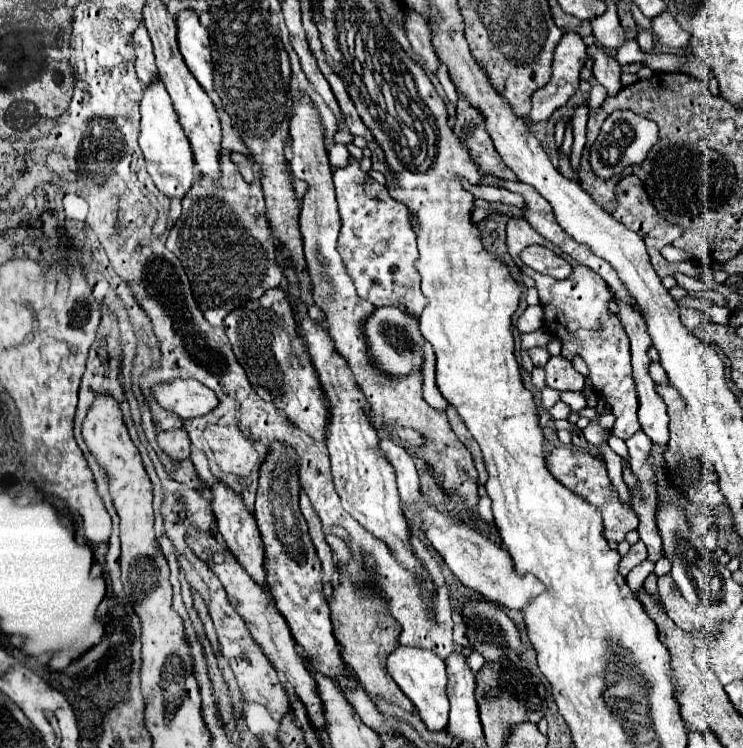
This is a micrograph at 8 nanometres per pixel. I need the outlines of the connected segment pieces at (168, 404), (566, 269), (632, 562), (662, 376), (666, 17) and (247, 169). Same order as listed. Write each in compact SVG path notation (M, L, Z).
M169 380L169 382L161 382L157 386L151 388L151 396L159 402L159 406L163 406L169 412L175 412L179 418L197 418L207 414L209 410L213 410L217 406L217 396L213 390L209 390L207 386L203 386L197 380Z
M532 245L525 248L520 257L524 264L541 274L553 278L567 278L571 274L571 264L565 258L553 254L549 248Z
M639 540L639 542L635 542L633 546L631 546L631 550L621 558L621 562L619 562L619 574L625 578L637 564L641 564L643 560L647 558L647 548L645 548L645 544Z
M651 362L651 366L649 366L649 374L651 374L651 378L653 378L657 384L661 384L661 386L669 386L669 378L667 378L665 370L661 368L661 364Z
M663 12L653 20L653 32L657 40L669 48L689 48L689 34L675 22L675 18L669 12Z
M233 152L231 154L231 160L237 164L237 168L239 168L239 172L241 172L241 176L247 180L247 182L253 182L253 172L251 172L251 162L243 156L243 154L237 154L237 152Z

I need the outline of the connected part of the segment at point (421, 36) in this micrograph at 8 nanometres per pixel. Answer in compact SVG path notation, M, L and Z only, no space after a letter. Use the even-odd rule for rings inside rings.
M407 8L407 38L409 38L411 46L413 46L413 52L423 56L425 66L431 72L437 72L439 60L437 60L437 54L435 54L433 44L431 44L429 26L415 10L409 10L409 8Z

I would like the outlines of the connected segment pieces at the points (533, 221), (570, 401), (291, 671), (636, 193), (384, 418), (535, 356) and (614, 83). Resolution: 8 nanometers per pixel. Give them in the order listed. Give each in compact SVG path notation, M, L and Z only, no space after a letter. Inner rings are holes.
M483 174L483 178L481 178L481 184L489 184L489 186L501 186L501 188L507 188L507 190L511 190L511 192L517 192L517 194L521 194L523 198L525 198L525 208L523 208L523 214L525 214L525 218L527 218L527 222L543 236L543 238L547 238L547 240L551 240L555 246L559 246L565 254L569 254L573 260L577 260L579 264L583 264L583 266L589 266L591 270L595 270L607 284L609 284L609 288L613 290L613 294L617 296L617 298L623 298L623 302L627 302L629 306L637 306L637 302L635 302L635 298L631 298L631 294L629 294L629 290L623 286L623 282L619 280L619 276L615 274L615 270L609 266L609 262L607 260L601 260L599 256L595 256L595 254L591 254L591 250L589 250L589 246L583 246L583 244L579 244L579 242L575 242L557 222L555 222L555 214L553 214L553 210L551 210L551 204L535 190L535 188L531 188L531 186L527 186L527 184L523 184L523 182L511 182L511 180L507 180L507 182L503 182L501 178L491 178L491 174Z
M584 388L581 392L561 392L561 400L565 402L572 411L579 412L587 406L584 394Z
M193 530L187 538L187 544L189 548L197 554L197 558L201 558L215 574L217 578L221 580L221 584L225 586L227 590L227 596L233 604L233 608L237 610L237 614L247 622L247 628L253 636L253 640L261 646L263 654L271 660L271 664L277 668L277 672L281 672L285 676L285 680L289 682L289 686L295 690L295 694L299 694L301 702L305 704L307 712L309 712L309 718L313 722L313 726L323 732L323 706L321 706L321 700L319 700L319 694L317 694L317 686L313 682L313 678L309 676L305 664L303 664L303 658L297 654L295 650L295 640L291 636L291 630L289 630L289 624L285 622L285 618L281 616L281 612L277 610L271 594L261 586L257 584L249 574L247 570L241 568L239 560L225 548L223 542L219 542L213 534L203 534L201 530Z
M625 176L625 178L615 186L615 198L617 198L617 208L613 210L611 216L617 218L621 224L625 224L627 228L631 228L633 232L637 232L637 234L643 238L643 242L647 244L647 250L649 250L649 254L651 254L651 264L653 264L655 272L657 272L661 278L663 278L663 276L671 276L671 274L675 274L675 272L683 272L683 274L687 274L687 276L699 274L699 268L695 268L691 262L671 264L671 262L667 262L667 260L661 256L661 248L667 246L667 244L671 244L675 238L679 238L683 230L681 230L679 226L667 222L665 218L661 218L661 216L657 214L657 210L651 206L651 202L649 202L649 198L647 198L647 194L645 194L645 188L643 188L643 184L641 184L641 180L639 180L637 176Z
M301 98L297 104L297 112L291 120L289 132L293 136L293 158L289 162L291 172L295 178L309 184L307 192L303 196L299 226L301 226L303 242L305 242L307 268L313 278L313 298L315 298L317 306L327 316L329 336L335 344L335 350L347 360L347 364L355 376L355 382L365 392L365 398L369 402L367 418L379 434L387 434L387 438L405 446L411 454L415 454L419 460L423 460L429 474L435 480L441 478L441 488L447 496L461 496L461 498L465 498L469 508L475 508L479 502L479 496L477 496L477 470L471 460L471 454L465 450L465 446L451 432L445 412L431 408L423 400L423 392L421 392L423 378L421 378L419 370L411 370L411 374L407 374L407 378L395 378L395 376L387 376L371 362L371 354L367 352L367 342L365 342L363 330L365 330L365 322L373 314L375 306L371 306L371 302L363 302L363 298L359 298L355 294L355 286L351 282L351 276L347 274L347 268L343 266L343 258L339 258L337 236L339 236L339 228L341 228L341 218L339 218L337 202L335 202L331 164L327 158L327 150L323 148L323 132L319 126L319 116L315 114L313 106L305 98ZM401 426L417 430L423 438L423 444L411 446L411 444L403 442L403 438L399 438L399 434L395 430L391 430L391 428L401 428Z
M531 348L531 350L527 350L527 352L529 352L533 364L539 366L539 368L543 368L543 366L547 364L547 360L549 360L549 352L547 352L547 348Z
M589 46L589 54L593 58L593 76L597 78L597 84L601 84L609 96L615 96L623 88L621 66L601 46Z

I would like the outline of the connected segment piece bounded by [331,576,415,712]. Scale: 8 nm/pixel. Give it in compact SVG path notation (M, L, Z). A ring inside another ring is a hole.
M341 576L331 596L331 620L335 628L335 638L341 644L341 658L357 676L365 692L371 698L383 698L407 712L415 712L411 700L401 692L401 688L395 684L395 680L385 668L387 656L399 646L401 626L387 614L387 608L381 598L371 592L355 592L349 578Z

